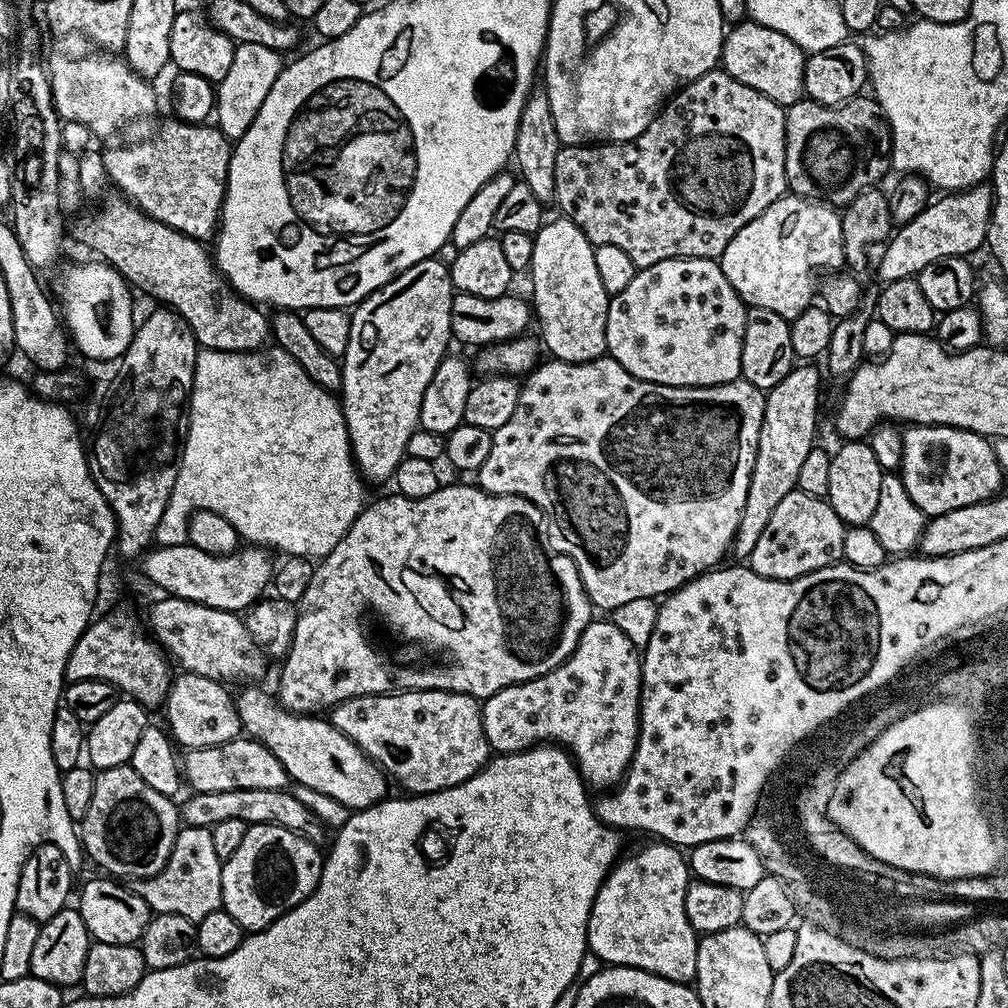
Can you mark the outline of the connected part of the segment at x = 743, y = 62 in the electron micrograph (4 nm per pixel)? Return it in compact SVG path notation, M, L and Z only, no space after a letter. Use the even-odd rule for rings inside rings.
M736 22L727 29L724 45L720 51L720 64L730 78L766 94L773 102L787 110L791 104L797 104L804 96L804 62L806 53L802 51L786 34L770 30L770 26L751 22Z

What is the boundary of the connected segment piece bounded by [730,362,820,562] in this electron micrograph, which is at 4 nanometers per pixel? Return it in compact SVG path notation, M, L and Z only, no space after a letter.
M804 362L793 366L790 374L778 382L778 386L767 389L764 398L764 413L762 414L762 430L758 434L758 450L754 458L754 470L750 474L750 490L746 494L746 506L742 506L742 518L738 522L736 537L732 540L731 555L737 556L737 561L744 562L751 557L754 546L758 546L758 538L762 538L762 530L770 523L770 517L778 502L786 498L786 494L797 491L798 474L810 450L817 447L816 419L820 416L820 372L811 363Z

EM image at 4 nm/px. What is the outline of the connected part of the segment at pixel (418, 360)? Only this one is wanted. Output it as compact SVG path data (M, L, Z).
M429 258L410 266L404 272L399 272L386 286L374 290L365 300L360 301L351 309L350 315L350 342L346 342L346 350L342 357L342 386L338 393L338 399L344 409L344 421L352 447L352 458L356 461L356 467L360 469L360 475L365 481L388 480L391 481L396 475L396 467L400 465L408 455L408 443L412 435L418 431L420 423L420 411L422 410L422 394L426 394L426 386L430 386L430 378L434 378L434 370L449 355L448 343L453 343L454 337L450 326L450 310L452 309L452 274L449 265L439 258Z

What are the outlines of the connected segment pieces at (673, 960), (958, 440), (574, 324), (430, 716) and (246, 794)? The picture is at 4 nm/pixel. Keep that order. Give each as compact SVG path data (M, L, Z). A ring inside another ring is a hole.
M648 843L652 844L638 849L633 856L617 859L605 876L590 910L587 951L608 966L641 968L688 984L696 978L698 939L686 918L690 864L677 845Z
M914 424L903 429L904 454L899 475L905 490L925 517L941 516L962 506L990 500L1006 484L993 441L977 432L941 424Z
M549 219L534 233L530 304L538 324L540 320L539 339L555 359L575 364L590 362L608 351L606 318L610 297L594 263L594 246L576 223L559 219Z
M390 692L386 696L359 696L337 704L331 709L330 719L384 771L385 776L395 783L397 780L408 794L441 792L458 786L477 776L490 759L481 701L464 692Z
M288 788L278 790L214 790L213 792L192 792L185 804L179 805L180 819L190 828L212 828L218 822L240 818L249 826L253 824L277 824L286 830L305 836L317 846L329 843L330 832L309 807L293 796Z

